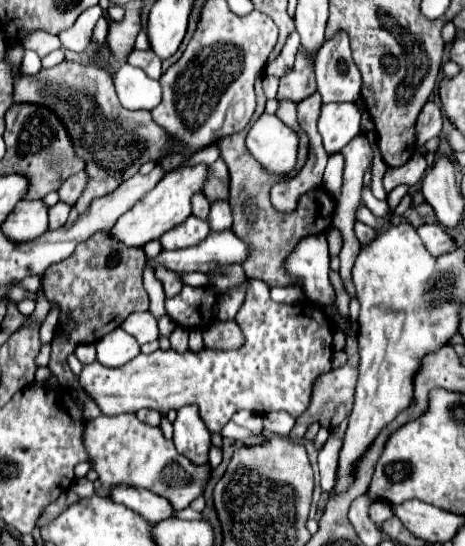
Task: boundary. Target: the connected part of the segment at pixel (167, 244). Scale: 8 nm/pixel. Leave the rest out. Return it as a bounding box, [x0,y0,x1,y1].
[160,215,210,251]

